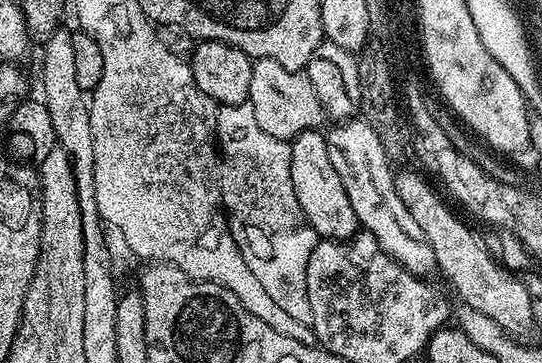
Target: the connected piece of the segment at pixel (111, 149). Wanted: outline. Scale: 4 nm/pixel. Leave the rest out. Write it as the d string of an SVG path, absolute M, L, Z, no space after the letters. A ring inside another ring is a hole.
M145 25L112 26L103 35L94 37L104 55L104 76L100 76L100 84L96 84L88 105L95 149L96 201L103 223L118 229L132 253L150 258L146 260L169 262L197 282L218 282L226 286L252 316L260 316L260 320L276 328L276 332L284 332L284 336L292 336L306 346L315 345L313 329L288 316L288 312L264 292L232 236L222 205L220 151L216 145L218 106L196 88L189 61L168 52L155 38L155 27Z

